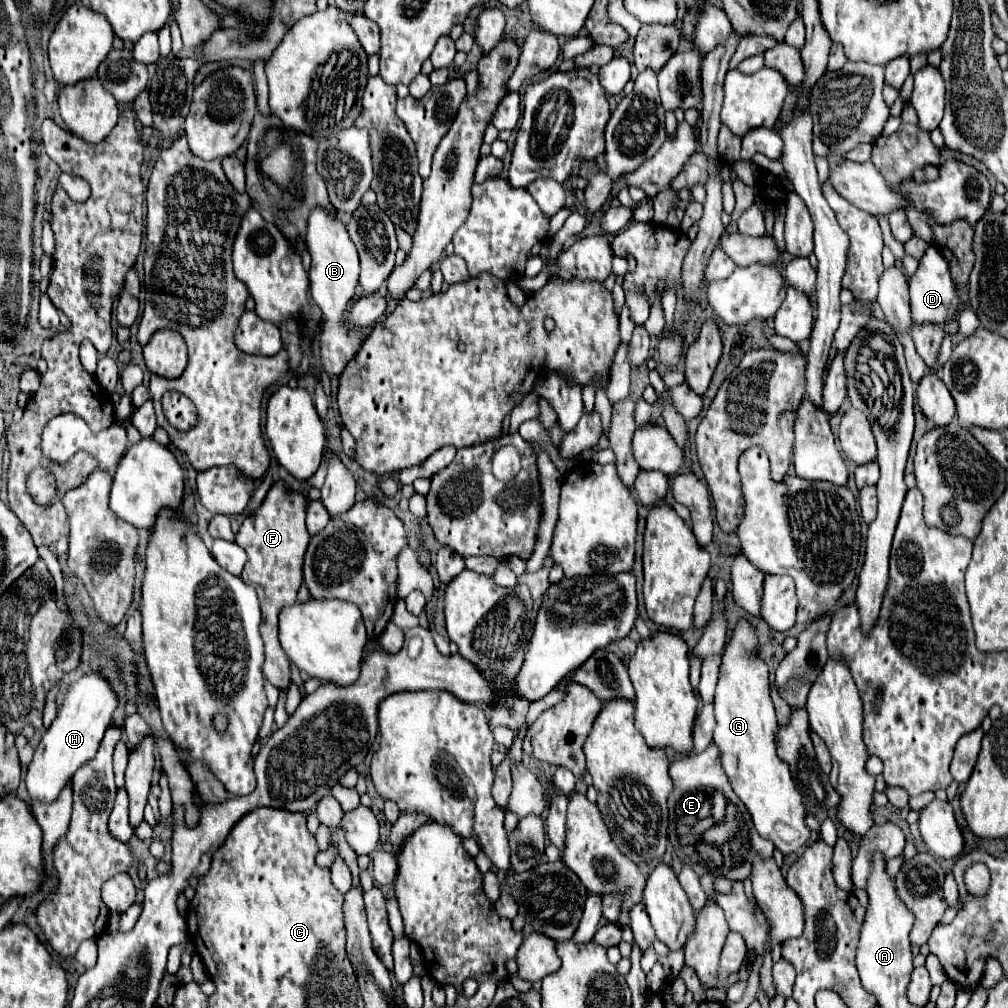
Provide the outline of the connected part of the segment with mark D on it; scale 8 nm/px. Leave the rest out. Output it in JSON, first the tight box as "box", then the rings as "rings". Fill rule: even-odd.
{"box":[910,245,960,333],"rings":[[[932,245],[924,251],[918,269],[910,277],[910,303],[912,303],[914,323],[934,323],[944,327],[944,331],[948,333],[956,333],[956,309],[960,303],[960,297],[956,295],[944,255],[940,255],[938,249],[934,249]],[[952,317],[954,321],[950,321]]]}

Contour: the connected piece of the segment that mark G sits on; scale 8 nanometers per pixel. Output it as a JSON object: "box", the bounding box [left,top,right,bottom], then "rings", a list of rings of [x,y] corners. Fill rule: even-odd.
{"box":[714,617,810,855],"rings":[[[740,617],[724,647],[720,663],[720,679],[714,697],[714,743],[720,749],[720,765],[734,793],[750,811],[760,837],[770,839],[782,855],[790,855],[808,841],[810,829],[804,825],[806,809],[792,781],[788,763],[776,753],[780,725],[770,697],[768,675],[768,665],[758,657],[758,629]]]}

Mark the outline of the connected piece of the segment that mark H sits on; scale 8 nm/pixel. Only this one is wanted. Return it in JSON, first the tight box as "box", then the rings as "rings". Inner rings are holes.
{"box":[26,673,118,805],"rings":[[[90,673],[68,685],[66,699],[58,711],[58,717],[40,739],[40,745],[34,751],[34,759],[26,771],[26,789],[30,801],[40,801],[46,805],[54,803],[62,789],[72,781],[74,773],[84,763],[94,759],[94,753],[98,751],[98,745],[110,727],[116,703],[118,699],[110,685],[96,673]]]}

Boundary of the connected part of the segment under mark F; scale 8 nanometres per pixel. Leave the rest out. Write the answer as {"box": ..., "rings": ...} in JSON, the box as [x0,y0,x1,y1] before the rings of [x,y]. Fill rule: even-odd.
{"box":[236,483,310,689],"rings":[[[274,483],[266,493],[262,505],[254,513],[246,515],[246,519],[240,525],[240,531],[236,533],[236,543],[248,555],[248,563],[244,565],[240,577],[242,581],[246,581],[246,585],[252,585],[256,589],[262,609],[260,635],[264,641],[266,655],[264,677],[278,689],[286,689],[290,685],[290,659],[286,657],[278,641],[278,613],[282,607],[296,603],[296,593],[302,585],[302,561],[310,541],[304,523],[306,507],[308,499],[304,493],[290,491],[284,483],[282,487]]]}

